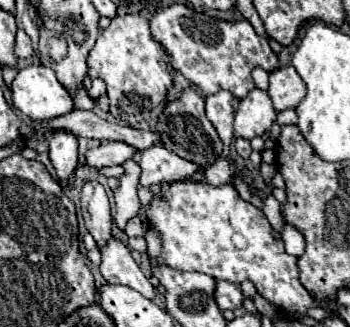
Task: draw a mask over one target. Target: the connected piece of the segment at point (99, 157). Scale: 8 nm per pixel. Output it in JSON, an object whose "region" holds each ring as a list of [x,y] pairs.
{"region":[[[106,142],[100,144],[94,150],[86,152],[86,160],[84,164],[88,168],[104,168],[104,166],[116,166],[116,164],[124,164],[128,158],[132,158],[136,152],[136,148],[124,144],[124,142]]]}

